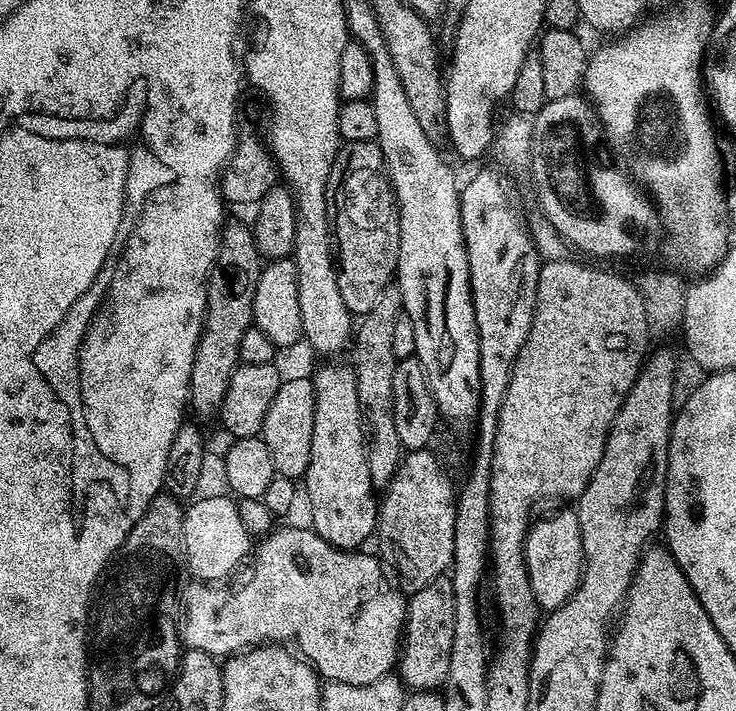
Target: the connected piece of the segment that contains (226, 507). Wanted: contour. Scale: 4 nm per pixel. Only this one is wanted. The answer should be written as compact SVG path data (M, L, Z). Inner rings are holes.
M226 495L224 497L218 498L200 498L193 499L191 503L187 505L186 511L184 513L184 552L188 555L188 572L191 575L196 575L195 579L200 582L220 582L216 580L220 580L223 576L228 576L232 571L235 570L236 567L239 566L240 563L243 562L244 559L249 559L250 553L254 548L254 540L253 537L249 536L248 531L246 530L246 526L242 526L242 518L238 516L238 510L236 509L237 501L233 499L231 495Z

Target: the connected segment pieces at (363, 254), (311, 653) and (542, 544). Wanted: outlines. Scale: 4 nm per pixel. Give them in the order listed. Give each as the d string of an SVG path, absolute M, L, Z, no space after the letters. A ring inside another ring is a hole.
M358 140L351 145L348 161L344 164L344 181L340 184L340 201L334 204L334 240L338 245L338 271L345 285L353 284L364 292L349 291L344 297L348 311L363 318L376 305L376 297L393 283L396 263L400 260L400 205L384 204L394 189L383 155L375 143Z
M311 527L279 528L263 537L255 549L254 560L264 560L264 564L254 564L260 576L253 576L256 585L251 596L240 595L238 600L228 604L228 608L220 608L220 620L216 620L212 613L210 597L200 599L200 613L204 616L204 622L199 624L196 637L200 645L196 648L211 656L226 658L237 645L252 645L255 640L266 638L270 642L283 642L286 645L296 643L299 655L325 681L334 684L373 684L389 675L397 667L402 651L406 596L395 583L392 585L388 581L384 573L385 565L367 556L367 551L335 548ZM248 604L252 604L252 632L248 632Z
M574 510L556 512L533 523L524 541L524 562L528 565L530 586L541 609L560 608L576 592L584 574L584 538L578 514ZM560 548L568 548L568 556L560 556Z

